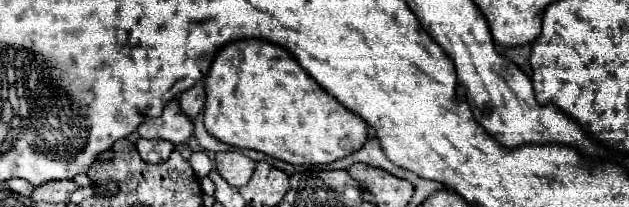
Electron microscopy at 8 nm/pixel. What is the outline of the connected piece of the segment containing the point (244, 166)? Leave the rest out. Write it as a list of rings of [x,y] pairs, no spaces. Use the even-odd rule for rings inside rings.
[[[232,151],[232,153],[216,153],[216,171],[228,181],[232,187],[242,187],[254,173],[256,161],[248,159],[246,155]]]

